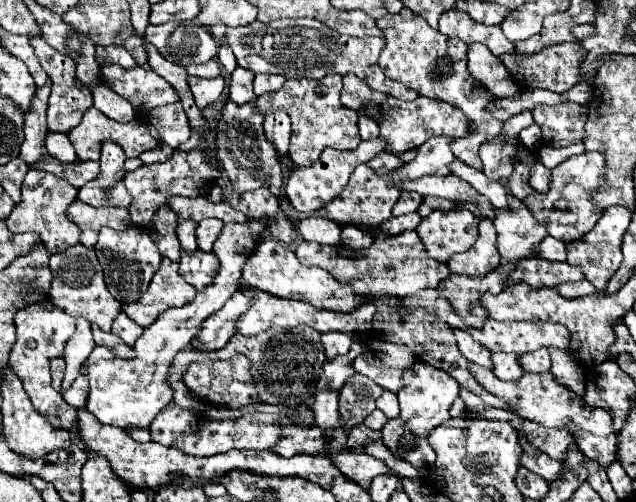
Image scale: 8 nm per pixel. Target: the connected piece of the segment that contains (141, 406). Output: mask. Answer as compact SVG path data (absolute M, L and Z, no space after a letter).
M261 187L261 189L251 191L249 195L229 193L229 195L225 195L225 201L231 207L247 213L251 217L251 221L249 223L225 223L223 233L219 235L219 239L213 245L213 253L219 257L221 267L219 267L219 273L217 273L215 281L211 283L211 287L205 287L203 291L199 291L197 297L189 305L163 311L157 317L157 321L153 325L149 325L143 331L143 335L137 339L137 343L133 347L137 353L137 359L131 359L131 361L115 359L115 355L111 355L111 351L103 349L103 347L95 347L91 357L87 359L87 367L89 367L87 377L91 383L87 411L93 413L97 417L97 421L101 421L105 425L121 427L121 429L149 427L151 419L155 419L155 415L165 405L169 405L173 399L171 385L167 383L167 371L169 371L173 357L191 343L191 339L199 333L201 323L209 315L217 313L225 305L225 301L237 291L243 263L247 261L249 253L255 249L253 235L261 235L267 231L267 225L265 225L265 221L261 221L261 215L271 219L271 215L275 215L275 211L279 211L279 199L275 199L265 187Z

